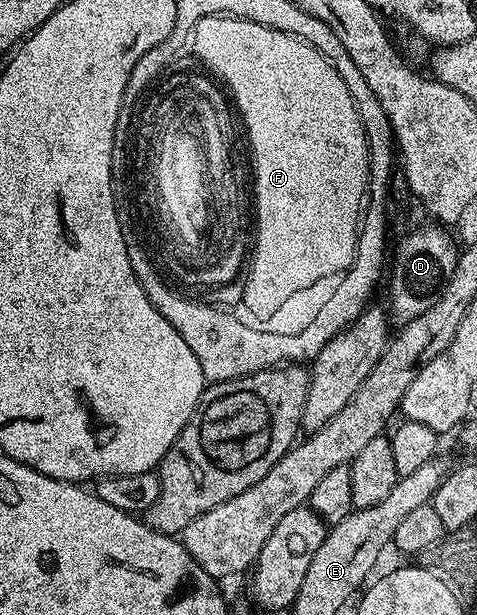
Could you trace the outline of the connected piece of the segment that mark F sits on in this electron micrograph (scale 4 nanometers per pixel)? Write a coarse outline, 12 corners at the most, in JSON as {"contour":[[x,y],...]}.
{"contour":[[205,16],[254,151],[248,316],[303,325],[358,245],[370,147],[313,44]]}

